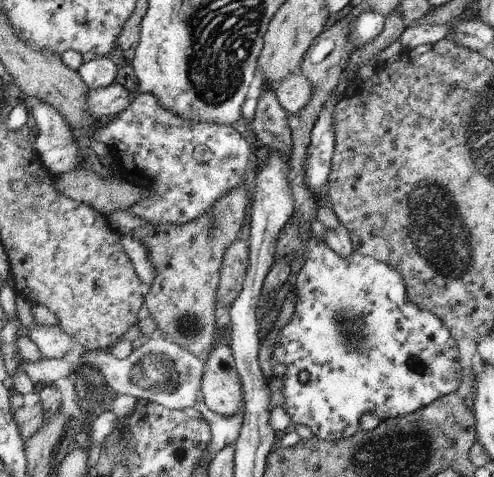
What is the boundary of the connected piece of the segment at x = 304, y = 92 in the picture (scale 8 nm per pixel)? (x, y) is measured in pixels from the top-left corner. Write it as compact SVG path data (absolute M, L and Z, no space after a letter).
M300 71L292 73L275 86L280 106L291 115L298 114L310 102L313 93L310 79Z

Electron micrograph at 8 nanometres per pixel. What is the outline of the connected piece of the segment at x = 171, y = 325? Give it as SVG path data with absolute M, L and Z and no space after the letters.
M243 183L220 198L210 211L203 212L190 223L183 225L150 225L128 211L114 211L108 215L112 228L122 236L132 233L147 245L156 276L147 296L146 306L157 328L158 335L179 344L208 362L214 350L214 340L225 339L225 328L220 317L217 288L219 272L226 249L236 242L238 232L246 226L246 208L250 204Z

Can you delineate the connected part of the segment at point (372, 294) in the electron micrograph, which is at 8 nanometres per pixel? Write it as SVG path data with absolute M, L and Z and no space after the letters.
M311 234L306 242L306 259L296 278L297 301L292 320L279 332L278 343L271 355L272 360L286 365L286 373L282 377L284 380L285 402L283 408L290 415L291 422L304 424L312 430L314 436L323 441L337 441L340 438L350 438L356 431L360 430L360 418L371 412L378 416L380 421L395 419L404 415L411 415L413 412L427 407L434 403L436 399L449 395L450 393L460 392L460 384L464 384L464 372L462 366L462 356L459 353L459 346L450 330L443 324L434 313L419 309L408 300L406 281L402 274L396 272L390 265L377 261L375 258L362 256L356 251L350 256L341 257L334 252L324 241L314 239Z

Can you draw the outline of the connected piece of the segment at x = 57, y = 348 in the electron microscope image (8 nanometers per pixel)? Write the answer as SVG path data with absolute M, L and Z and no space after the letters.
M36 324L31 330L24 328L23 334L31 338L46 359L62 359L74 348L71 335L62 332L58 326L45 327Z

